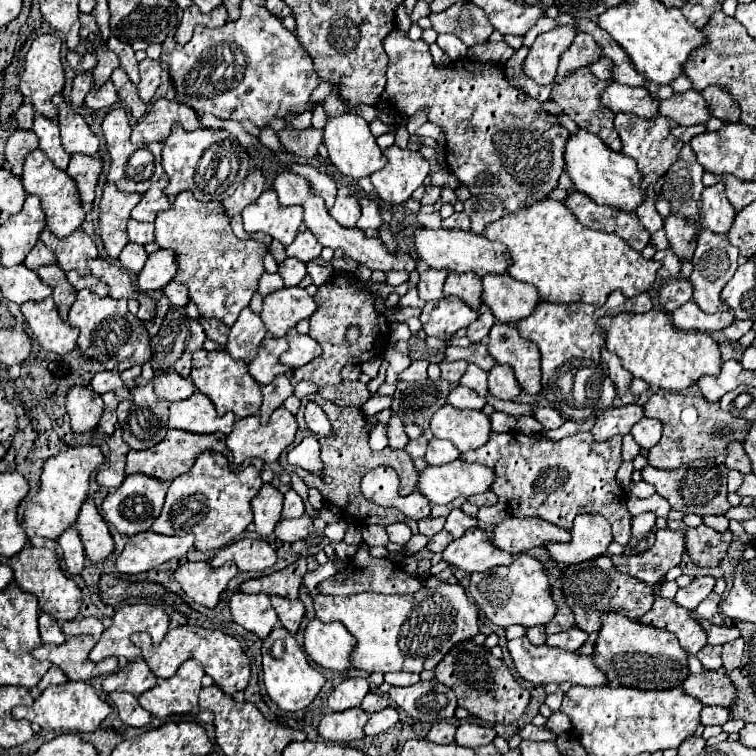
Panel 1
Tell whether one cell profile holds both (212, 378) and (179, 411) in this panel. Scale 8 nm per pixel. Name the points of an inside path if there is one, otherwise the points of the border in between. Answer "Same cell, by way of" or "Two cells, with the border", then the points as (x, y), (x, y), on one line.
Two cells, with the border (196, 391), (205, 394), (220, 415), (233, 413), (236, 419)

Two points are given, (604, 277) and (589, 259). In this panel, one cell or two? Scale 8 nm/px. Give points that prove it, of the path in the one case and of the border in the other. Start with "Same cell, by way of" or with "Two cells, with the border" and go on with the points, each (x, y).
Same cell, by way of (600, 266)

